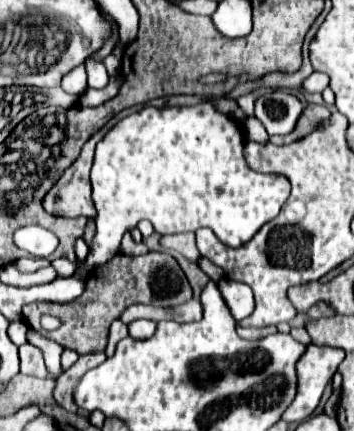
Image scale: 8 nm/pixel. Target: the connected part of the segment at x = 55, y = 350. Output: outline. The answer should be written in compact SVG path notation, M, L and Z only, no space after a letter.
M30 329L27 333L27 341L38 347L43 353L43 359L45 359L45 365L49 369L51 375L59 375L63 369L61 369L61 346L56 342L49 340L42 336L40 333Z

